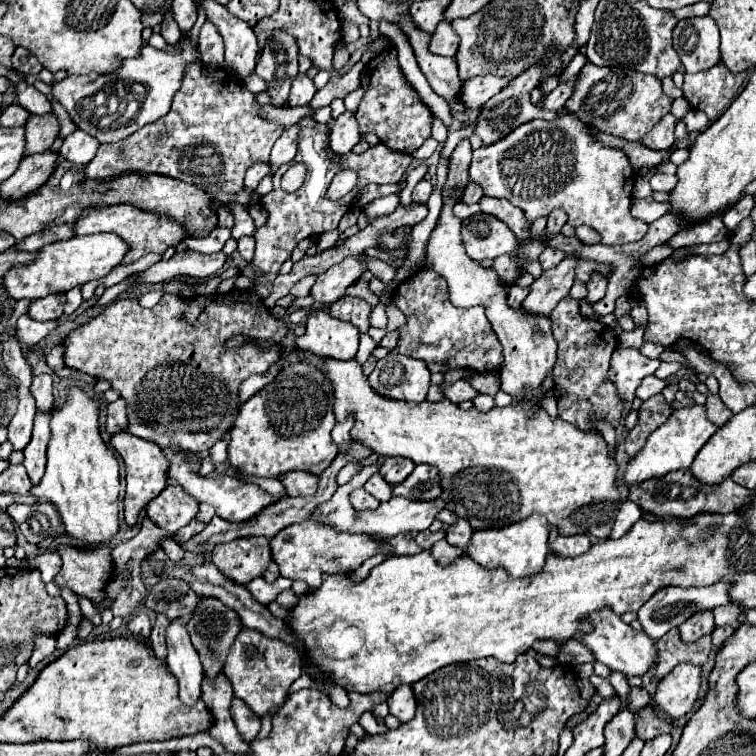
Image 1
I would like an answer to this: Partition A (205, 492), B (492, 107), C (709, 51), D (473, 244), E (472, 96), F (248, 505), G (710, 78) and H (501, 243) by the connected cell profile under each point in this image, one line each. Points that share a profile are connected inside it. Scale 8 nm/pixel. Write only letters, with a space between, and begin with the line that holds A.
A F
B
C
D H
E
G

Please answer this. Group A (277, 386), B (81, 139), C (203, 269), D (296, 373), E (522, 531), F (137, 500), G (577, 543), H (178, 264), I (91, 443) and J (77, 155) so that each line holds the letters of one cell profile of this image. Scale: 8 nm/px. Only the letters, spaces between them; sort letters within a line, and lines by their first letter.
A D
B J
C H
E
F
G
I

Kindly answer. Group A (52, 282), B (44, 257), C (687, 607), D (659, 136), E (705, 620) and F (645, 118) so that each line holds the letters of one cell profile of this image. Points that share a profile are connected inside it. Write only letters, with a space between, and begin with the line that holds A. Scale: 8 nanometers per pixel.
A B
C
D
E
F

